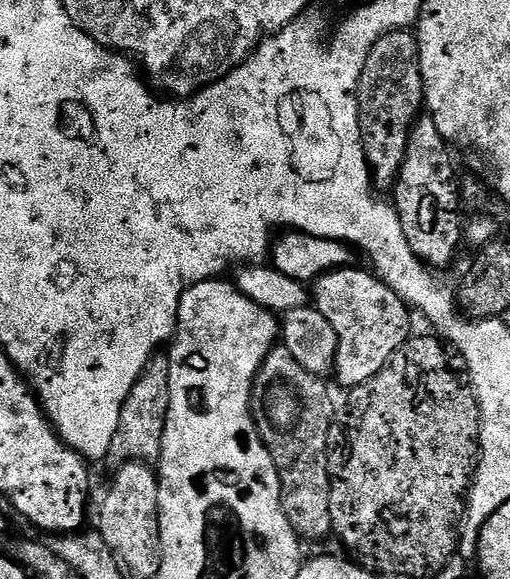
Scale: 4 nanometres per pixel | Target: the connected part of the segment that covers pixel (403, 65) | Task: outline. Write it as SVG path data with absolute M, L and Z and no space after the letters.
M399 30L384 34L376 46L368 54L368 62L364 62L364 74L360 74L358 83L358 125L360 126L360 138L364 146L366 161L370 167L370 179L375 189L393 189L394 183L404 162L404 154L408 150L408 138L414 129L414 123L418 121L424 108L426 91L422 81L422 67L418 57L418 38L413 31Z

